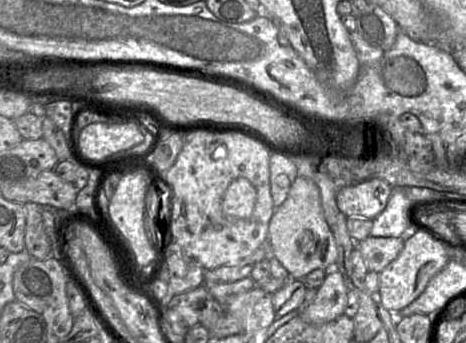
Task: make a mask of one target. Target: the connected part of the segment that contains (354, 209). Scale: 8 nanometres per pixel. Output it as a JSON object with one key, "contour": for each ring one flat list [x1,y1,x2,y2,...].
{"contour":[[381,178,347,185,336,195,339,210,346,216,376,218,386,207,393,187]]}

